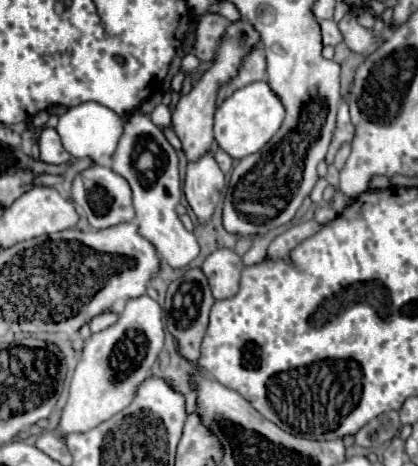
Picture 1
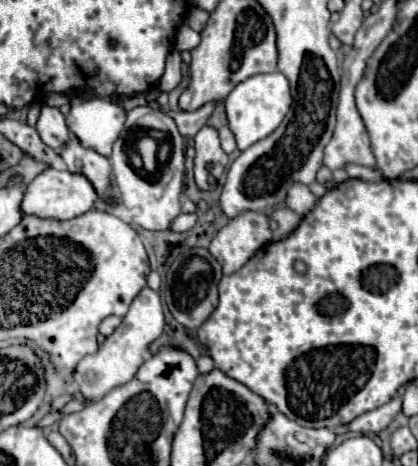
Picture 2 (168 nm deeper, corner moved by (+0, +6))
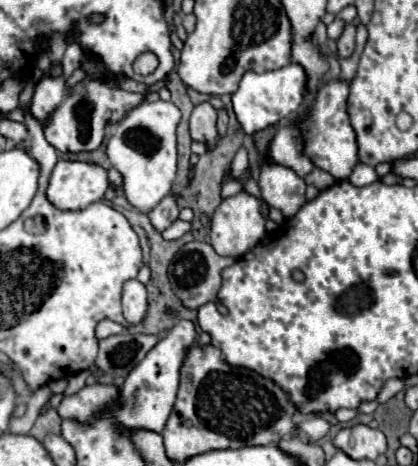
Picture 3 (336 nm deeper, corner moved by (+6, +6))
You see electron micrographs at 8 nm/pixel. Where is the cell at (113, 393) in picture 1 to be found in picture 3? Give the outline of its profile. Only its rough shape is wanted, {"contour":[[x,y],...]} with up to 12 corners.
{"contour":[[126,281],[122,309],[130,325],[146,317],[146,287]]}

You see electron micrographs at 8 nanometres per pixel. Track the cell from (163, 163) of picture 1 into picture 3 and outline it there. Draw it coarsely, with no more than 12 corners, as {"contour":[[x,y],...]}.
{"contour":[[148,101],[118,123],[108,159],[142,213],[176,177],[172,101]]}

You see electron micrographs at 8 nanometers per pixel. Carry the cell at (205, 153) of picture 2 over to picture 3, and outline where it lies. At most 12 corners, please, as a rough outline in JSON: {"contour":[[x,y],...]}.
{"contour":[[204,101],[192,109],[190,135],[210,149],[218,141],[216,109]]}

